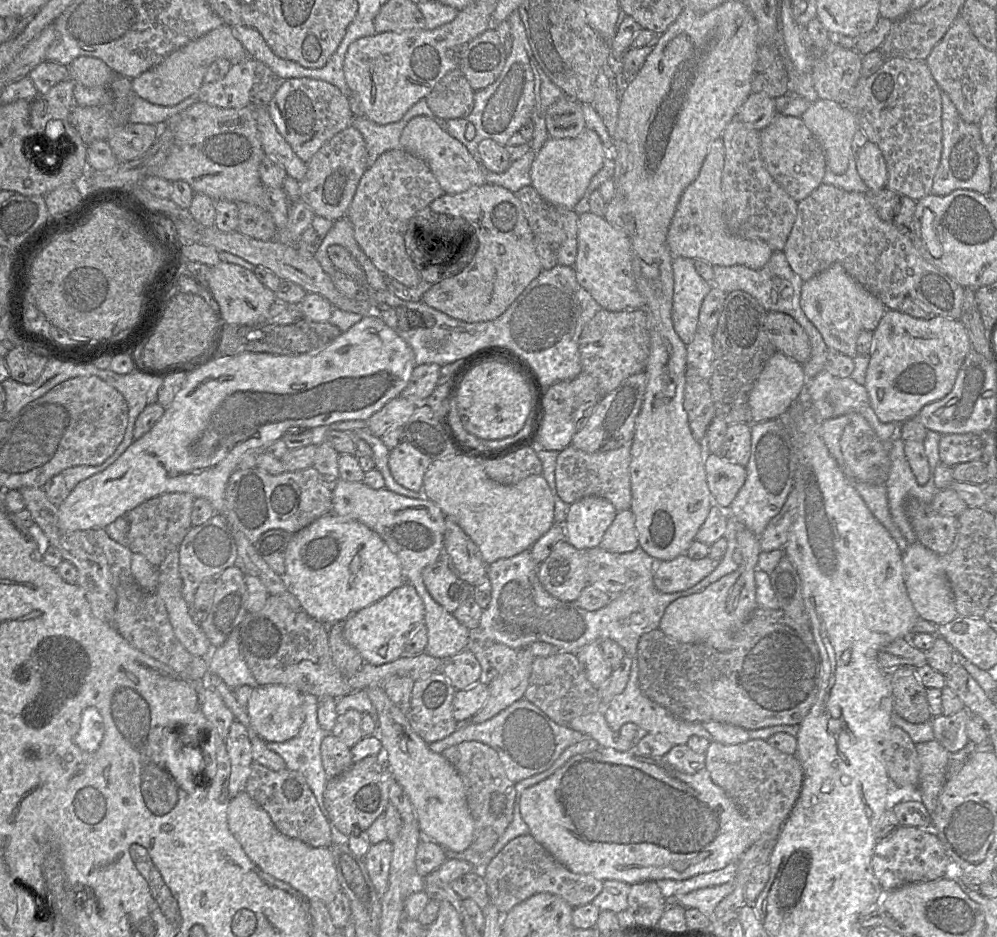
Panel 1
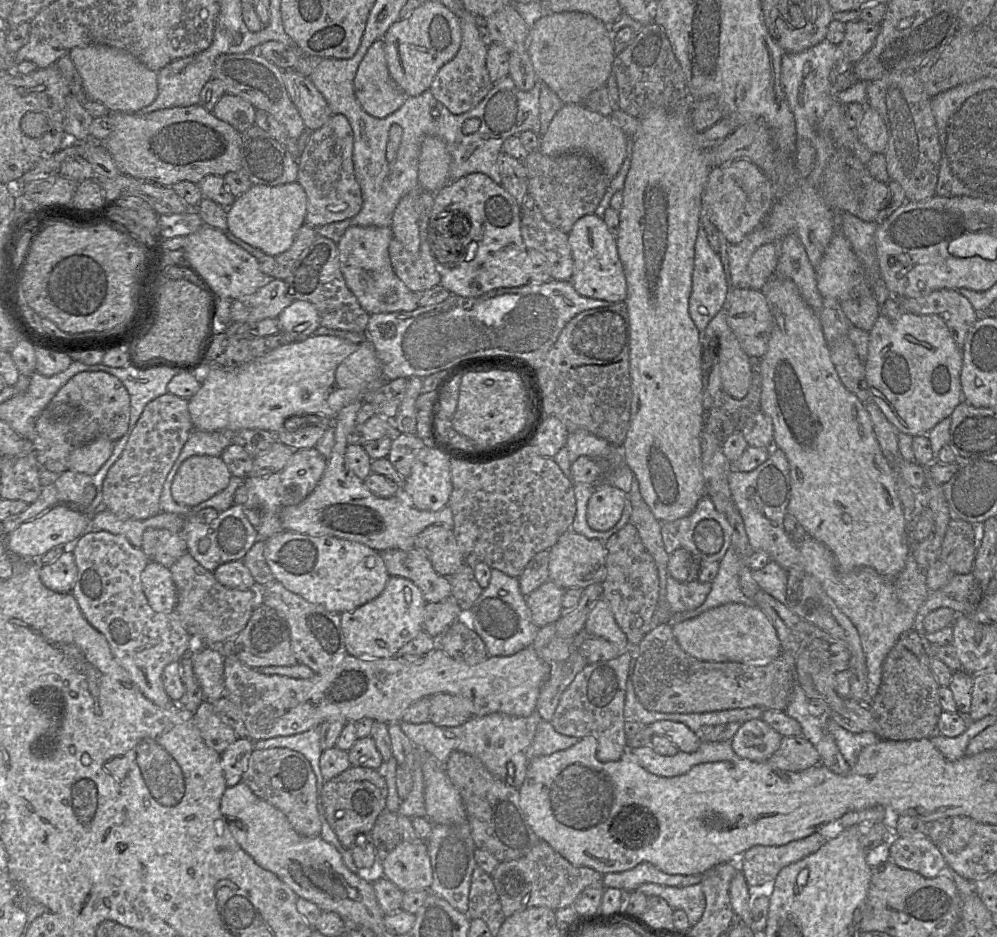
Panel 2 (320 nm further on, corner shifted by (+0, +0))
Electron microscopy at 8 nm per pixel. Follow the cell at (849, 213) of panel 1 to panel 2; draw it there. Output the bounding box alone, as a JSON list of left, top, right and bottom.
[897,289,980,349]

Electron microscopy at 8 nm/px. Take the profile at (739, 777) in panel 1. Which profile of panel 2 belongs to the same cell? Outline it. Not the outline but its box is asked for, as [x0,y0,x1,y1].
[768,735,821,772]

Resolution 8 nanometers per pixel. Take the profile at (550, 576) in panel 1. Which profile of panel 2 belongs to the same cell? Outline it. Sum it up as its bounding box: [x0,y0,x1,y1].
[526,580,565,628]

